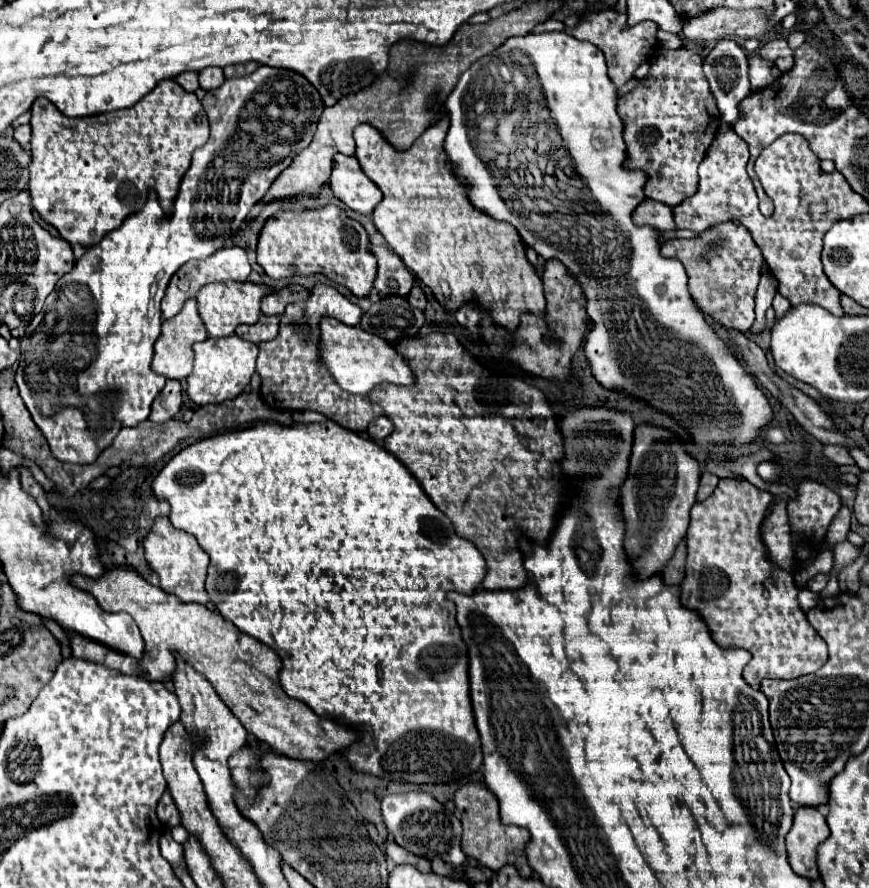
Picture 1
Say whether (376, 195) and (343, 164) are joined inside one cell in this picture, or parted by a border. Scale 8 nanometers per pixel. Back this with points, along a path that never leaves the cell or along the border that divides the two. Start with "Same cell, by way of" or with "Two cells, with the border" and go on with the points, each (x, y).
Same cell, by way of (366, 182), (348, 175)

